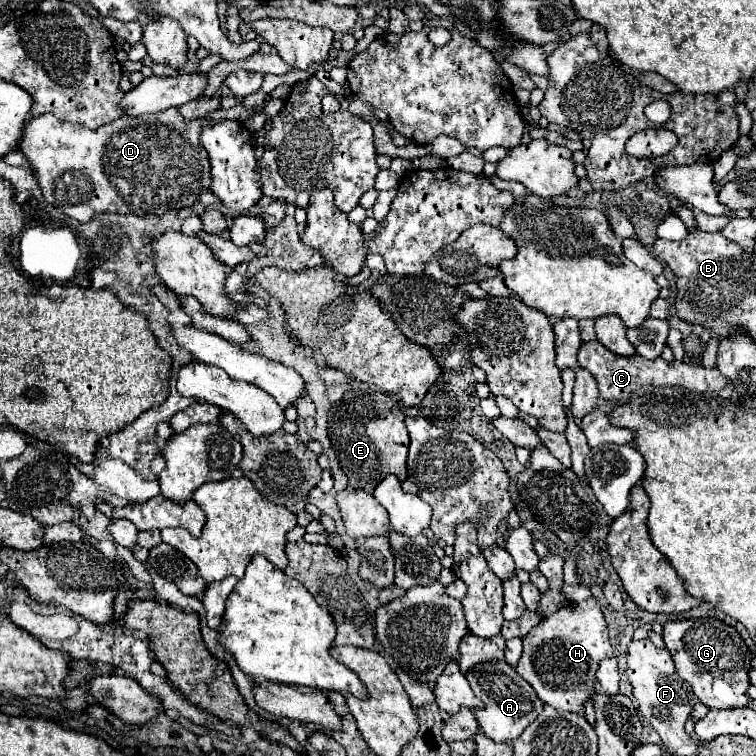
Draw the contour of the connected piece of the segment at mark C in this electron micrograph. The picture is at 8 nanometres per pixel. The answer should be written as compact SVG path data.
M684 337L682 339L682 347L684 351L688 353L690 357L690 363L684 363L684 361L676 361L676 367L664 359L642 359L640 355L634 355L634 357L620 357L620 355L614 355L612 351L608 351L602 343L598 341L590 341L590 343L584 343L578 351L578 363L588 369L596 383L598 383L598 389L600 389L600 399L608 401L608 403L626 403L626 401L632 401L634 397L642 395L646 387L684 387L684 389L690 389L690 391L698 391L698 393L718 393L722 391L726 385L730 385L730 379L726 379L718 367L704 367L702 363L696 363L698 359L702 359L704 355L704 345L700 341L700 337Z

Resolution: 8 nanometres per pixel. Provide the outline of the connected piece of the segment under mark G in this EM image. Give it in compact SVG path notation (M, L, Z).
M718 619L666 621L662 637L666 649L672 653L678 675L692 685L700 703L708 709L734 709L750 703L746 689L750 687L748 671L752 667L752 653L732 625Z

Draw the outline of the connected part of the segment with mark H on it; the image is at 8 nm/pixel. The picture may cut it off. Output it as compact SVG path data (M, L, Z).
M592 599L570 603L558 613L542 619L522 641L524 651L516 665L518 675L534 687L536 695L546 705L558 711L584 715L584 703L594 695L598 663L606 657L614 657L600 605Z

